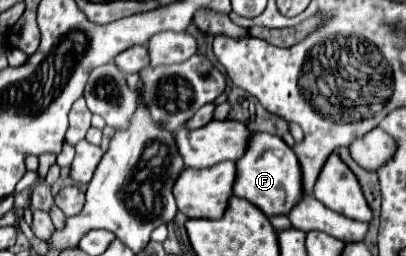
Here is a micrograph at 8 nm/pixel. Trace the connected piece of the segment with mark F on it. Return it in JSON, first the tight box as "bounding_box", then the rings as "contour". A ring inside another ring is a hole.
{"bounding_box":[233,132,301,216],"contour":[[[255,132],[249,136],[245,154],[235,162],[237,164],[237,178],[233,184],[233,194],[239,198],[249,200],[265,216],[289,214],[289,210],[301,200],[301,170],[295,158],[295,152],[273,134]]]}

